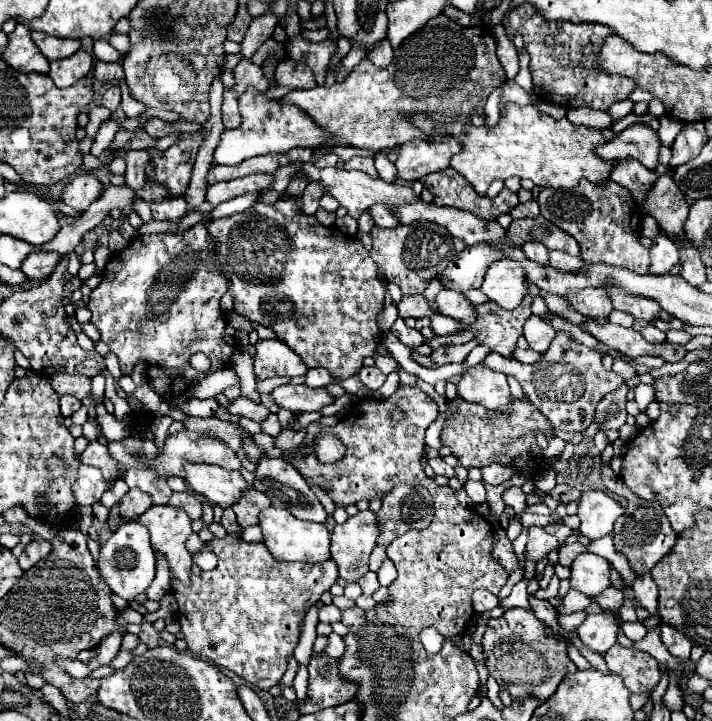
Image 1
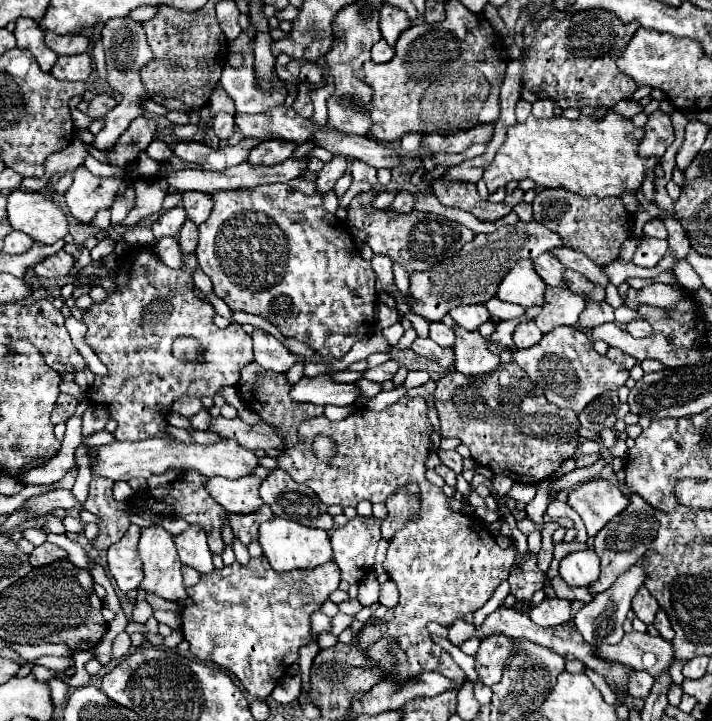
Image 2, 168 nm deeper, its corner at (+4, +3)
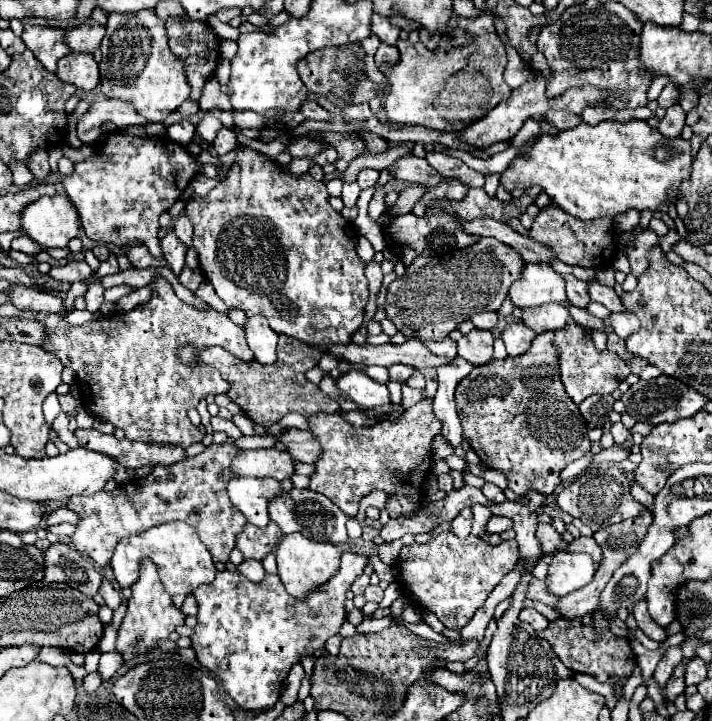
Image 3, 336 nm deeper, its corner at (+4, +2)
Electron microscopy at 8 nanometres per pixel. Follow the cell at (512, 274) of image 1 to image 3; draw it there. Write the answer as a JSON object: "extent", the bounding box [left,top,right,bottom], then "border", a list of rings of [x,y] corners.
{"extent":[509,263,565,309],"border":[[[527,263],[521,277],[511,285],[509,297],[519,309],[543,303],[563,303],[565,279],[549,263]]]}

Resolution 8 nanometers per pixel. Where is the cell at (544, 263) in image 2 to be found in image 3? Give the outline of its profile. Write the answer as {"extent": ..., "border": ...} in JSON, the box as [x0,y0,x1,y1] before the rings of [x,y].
{"extent":[563,275,589,309],"border":[[[563,275],[563,279],[567,281],[567,301],[575,307],[585,309],[589,305],[589,291],[587,291],[587,283],[579,281],[573,275]]]}

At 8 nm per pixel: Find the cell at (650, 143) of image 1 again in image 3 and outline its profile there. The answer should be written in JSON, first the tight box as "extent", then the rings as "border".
{"extent":[657,103,685,139],"border":[[[677,103],[677,105],[673,105],[673,107],[667,109],[667,115],[661,119],[661,123],[659,123],[657,129],[661,131],[663,137],[673,139],[673,137],[679,137],[681,135],[683,127],[685,127],[685,111]]]}

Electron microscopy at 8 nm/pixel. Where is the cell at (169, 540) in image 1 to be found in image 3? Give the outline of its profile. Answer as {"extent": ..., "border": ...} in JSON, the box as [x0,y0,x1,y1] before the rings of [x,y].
{"extent":[115,559,185,663],"border":[[[145,559],[141,563],[141,575],[131,585],[131,591],[133,591],[133,595],[127,601],[127,615],[117,631],[117,641],[115,641],[115,651],[119,651],[123,655],[125,663],[137,655],[151,653],[159,645],[159,641],[165,641],[169,637],[169,633],[173,633],[175,627],[185,621],[185,615],[173,605],[171,595],[165,593],[163,585],[159,581],[157,567],[149,559]]]}

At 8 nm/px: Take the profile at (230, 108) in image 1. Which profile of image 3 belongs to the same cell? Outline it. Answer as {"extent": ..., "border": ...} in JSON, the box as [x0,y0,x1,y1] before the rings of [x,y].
{"extent":[213,127,237,157],"border":[[[223,127],[223,129],[217,133],[215,141],[213,141],[213,149],[217,151],[217,155],[219,155],[219,157],[223,157],[225,153],[233,151],[235,147],[237,147],[237,137],[235,137],[235,133]]]}

